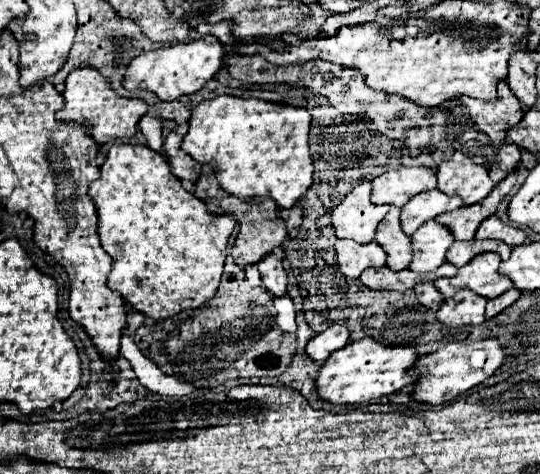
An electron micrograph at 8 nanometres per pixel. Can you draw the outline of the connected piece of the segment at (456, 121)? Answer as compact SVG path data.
M504 81L498 85L498 101L484 103L484 101L472 101L470 97L458 97L456 101L448 103L448 109L452 111L448 135L450 141L454 143L454 149L466 153L474 163L486 167L494 183L500 183L508 173L512 173L518 167L520 151L514 145L506 145L504 137L506 131L524 117L522 113L524 109Z

